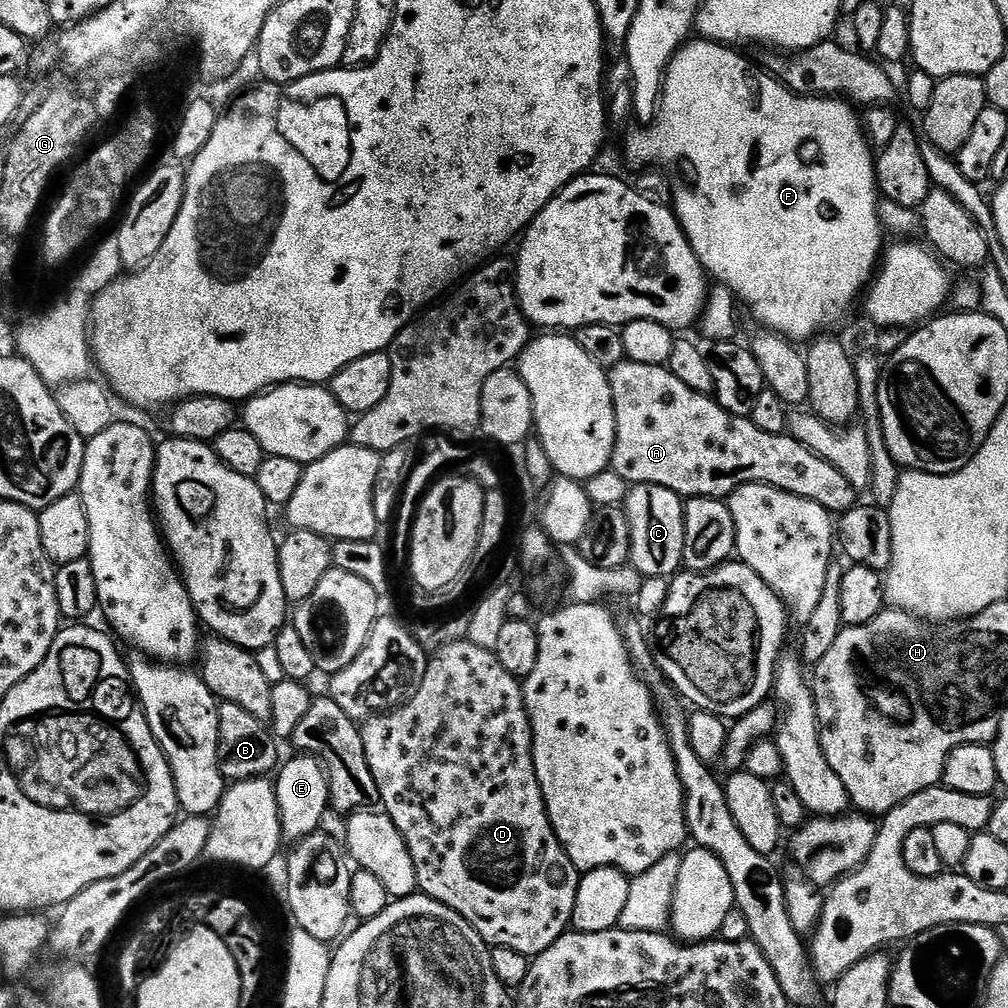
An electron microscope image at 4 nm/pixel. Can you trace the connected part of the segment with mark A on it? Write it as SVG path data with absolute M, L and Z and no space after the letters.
M625 362L608 372L608 381L616 415L616 445L610 468L622 474L629 486L666 486L682 498L727 498L743 484L769 484L810 502L818 502L818 506L833 514L846 513L858 504L858 491L830 462L824 461L792 436L766 434L766 430L758 430L749 417L730 414L711 395L695 392L686 386L686 382L678 382L667 367Z

